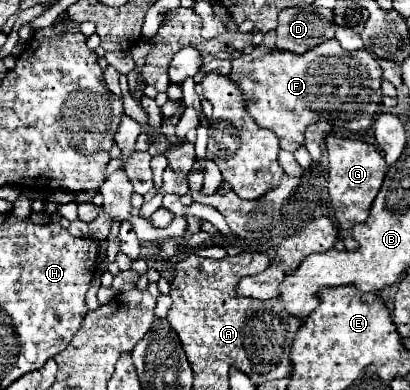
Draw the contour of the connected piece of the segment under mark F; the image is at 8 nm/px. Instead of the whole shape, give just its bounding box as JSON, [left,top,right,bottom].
[230,40,382,152]

